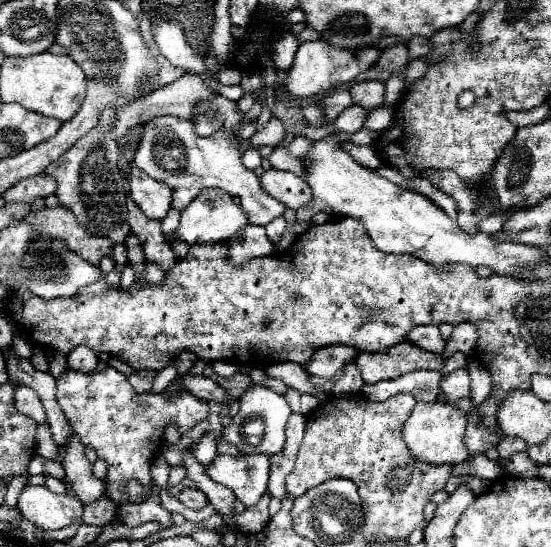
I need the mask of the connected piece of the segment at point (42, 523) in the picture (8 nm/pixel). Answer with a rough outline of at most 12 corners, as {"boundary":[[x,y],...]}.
{"boundary":[[25,484],[17,510],[37,528],[65,528],[83,504],[47,486]]}

